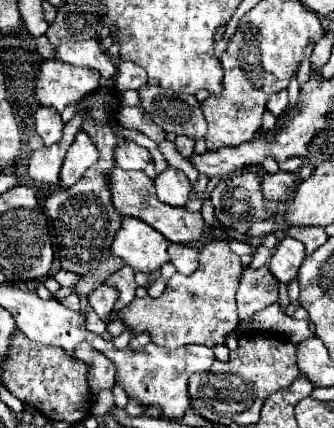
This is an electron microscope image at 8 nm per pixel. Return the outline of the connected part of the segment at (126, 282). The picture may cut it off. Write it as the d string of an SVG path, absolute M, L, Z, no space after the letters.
M123 266L121 270L117 270L115 274L111 274L103 284L107 284L107 286L113 286L113 288L117 288L119 290L119 298L117 298L117 302L115 302L115 312L119 312L121 308L125 308L133 298L135 298L135 280L133 280L133 276L135 276L135 272L131 272L131 268L127 268L127 266Z

